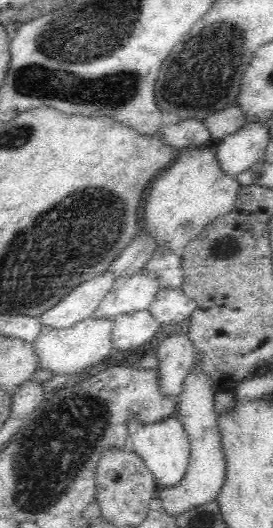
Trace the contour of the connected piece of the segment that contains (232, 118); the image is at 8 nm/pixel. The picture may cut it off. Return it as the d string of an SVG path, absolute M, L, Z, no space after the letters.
M236 100L228 107L210 113L203 121L209 129L213 143L221 140L224 136L237 132L246 123L245 115L241 112L241 107Z

